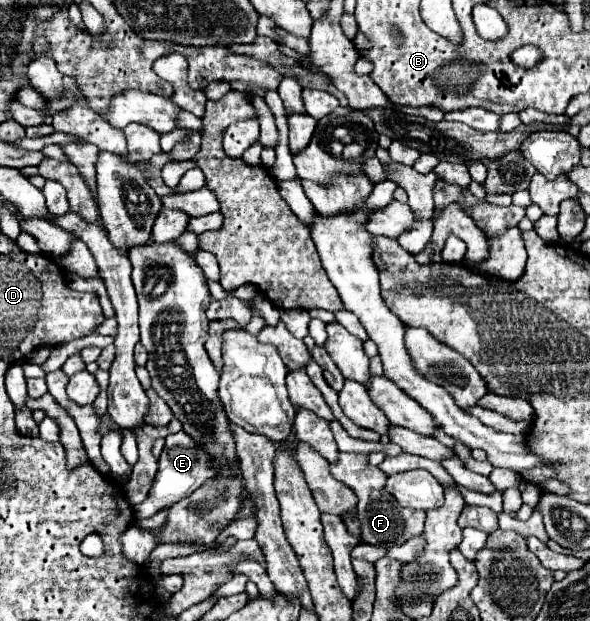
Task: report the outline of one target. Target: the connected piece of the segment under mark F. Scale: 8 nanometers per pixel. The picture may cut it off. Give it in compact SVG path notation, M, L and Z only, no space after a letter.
M340 453L336 465L330 465L330 473L350 487L358 495L358 519L360 519L360 535L362 541L368 545L402 545L410 537L416 537L424 529L424 513L422 511L404 511L398 501L386 491L388 475L382 473L378 467L368 463L366 455L356 453Z

